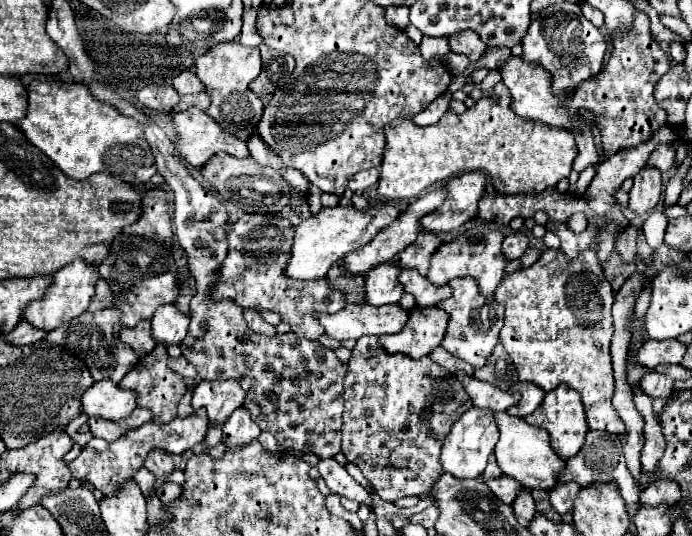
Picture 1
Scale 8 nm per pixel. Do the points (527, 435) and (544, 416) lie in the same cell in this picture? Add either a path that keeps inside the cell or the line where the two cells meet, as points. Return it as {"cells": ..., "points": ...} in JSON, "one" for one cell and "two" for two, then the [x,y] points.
{"cells":"two","points":[[524,419],[532,426],[539,426],[547,430],[551,447],[562,458],[566,459]]}

